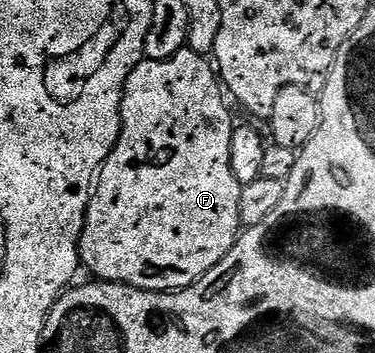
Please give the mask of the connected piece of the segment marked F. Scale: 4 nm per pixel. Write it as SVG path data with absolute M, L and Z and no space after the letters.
M184 47L177 51L177 55L164 61L144 59L139 62L123 88L123 102L119 108L119 138L99 171L83 220L83 233L79 237L79 260L84 270L95 273L91 275L101 281L118 281L120 285L132 285L135 289L144 289L150 293L173 293L176 289L189 287L194 281L204 277L210 269L217 267L217 263L221 263L221 259L225 259L225 255L229 255L241 232L239 204L243 186L233 175L233 167L229 163L233 120L231 121L231 113L227 110L226 100L228 101L228 98L225 96L224 86L212 62L202 53L194 53L192 49Z

